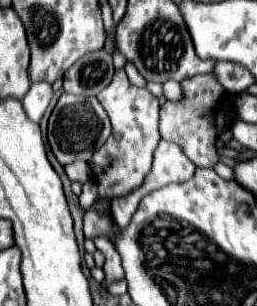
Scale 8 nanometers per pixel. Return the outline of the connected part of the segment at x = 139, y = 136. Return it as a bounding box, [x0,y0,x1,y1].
[89,69,159,197]

